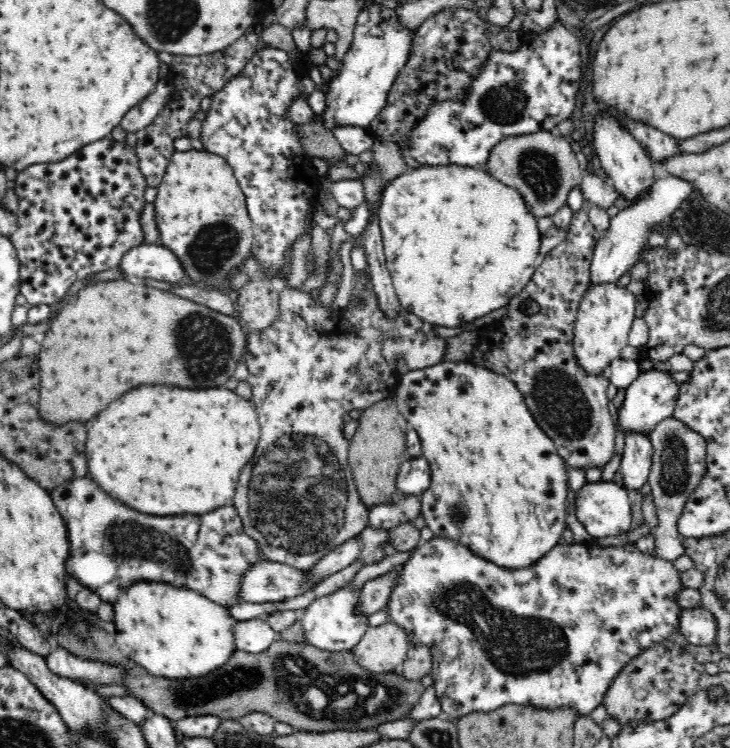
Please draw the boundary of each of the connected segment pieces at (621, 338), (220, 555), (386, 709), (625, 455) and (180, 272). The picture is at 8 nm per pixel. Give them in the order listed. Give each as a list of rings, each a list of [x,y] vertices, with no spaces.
[[[591,282],[578,306],[573,330],[574,355],[580,367],[590,375],[600,375],[612,360],[620,357],[622,348],[628,345],[628,335],[636,318],[636,305],[642,301],[617,282]]]
[[[89,475],[63,483],[60,487],[50,491],[49,494],[56,505],[57,511],[62,515],[68,529],[70,552],[65,562],[65,571],[69,576],[77,578],[82,584],[91,588],[96,594],[100,595],[101,600],[106,600],[106,602],[116,602],[116,598],[120,596],[120,592],[122,592],[124,588],[128,588],[130,584],[134,584],[136,580],[149,580],[150,582],[153,580],[154,582],[167,582],[174,586],[185,586],[190,590],[199,592],[202,596],[212,600],[212,602],[217,602],[229,608],[238,604],[238,599],[236,599],[238,595],[236,595],[236,592],[238,592],[238,584],[240,584],[240,578],[242,578],[242,574],[246,572],[246,568],[248,568],[250,564],[256,564],[256,562],[265,559],[264,553],[258,549],[258,543],[252,540],[252,537],[248,536],[248,533],[244,533],[242,521],[238,513],[236,513],[234,505],[222,506],[222,508],[212,510],[212,512],[207,512],[206,514],[202,514],[202,516],[142,516],[140,512],[136,512],[136,510],[124,506],[122,502],[118,502],[118,500],[110,498],[106,492],[102,492],[102,490],[96,486],[94,479]]]
[[[78,623],[72,632],[57,632],[54,629],[51,635],[53,643],[72,654],[129,668],[125,684],[130,688],[130,694],[155,714],[165,716],[172,722],[190,715],[204,714],[238,720],[256,711],[290,724],[295,730],[308,732],[376,729],[384,723],[408,718],[425,689],[420,678],[408,680],[401,669],[378,673],[362,668],[352,651],[328,652],[308,643],[290,643],[284,639],[277,639],[260,654],[236,649],[226,664],[208,674],[174,679],[149,674],[137,662],[122,654],[114,637],[95,626],[89,628],[84,623]]]
[[[626,433],[619,470],[623,473],[625,489],[640,490],[647,484],[653,456],[650,436],[642,433]]]
[[[143,242],[132,248],[119,264],[127,279],[141,282],[144,278],[180,283],[184,278],[184,268],[178,257],[162,244]]]

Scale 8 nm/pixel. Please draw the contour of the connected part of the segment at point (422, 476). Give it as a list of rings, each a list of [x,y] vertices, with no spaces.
[[[423,456],[409,458],[400,465],[396,476],[398,494],[420,496],[430,485],[430,465]]]

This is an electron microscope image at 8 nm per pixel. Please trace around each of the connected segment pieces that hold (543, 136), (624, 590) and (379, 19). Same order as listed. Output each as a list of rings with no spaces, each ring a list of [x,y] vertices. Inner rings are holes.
[[[551,131],[504,137],[500,144],[492,148],[486,170],[496,180],[516,188],[534,216],[553,215],[560,206],[567,204],[568,192],[572,186],[582,182],[576,149],[573,141]]]
[[[434,536],[429,542],[421,542],[416,550],[413,550],[410,560],[398,566],[398,569],[401,575],[387,602],[389,620],[406,631],[411,646],[416,642],[423,642],[429,648],[433,658],[433,667],[430,671],[434,688],[442,705],[443,716],[449,720],[457,720],[474,711],[490,712],[504,704],[529,704],[548,710],[558,706],[569,706],[580,716],[585,716],[596,708],[596,704],[603,703],[608,684],[634,656],[638,656],[642,650],[646,650],[660,640],[668,640],[668,636],[679,631],[678,614],[681,608],[678,603],[674,603],[674,598],[678,590],[683,588],[680,583],[680,572],[676,571],[672,561],[643,554],[635,544],[626,543],[622,546],[611,544],[606,548],[598,547],[594,542],[556,544],[532,566],[512,570],[478,556],[466,545],[455,540]]]
[[[370,6],[358,16],[352,44],[341,60],[342,68],[324,85],[327,107],[320,120],[328,130],[340,122],[368,128],[378,119],[396,77],[408,62],[413,34],[414,30],[405,28],[396,12],[383,6]]]

